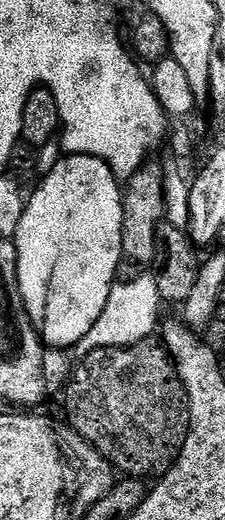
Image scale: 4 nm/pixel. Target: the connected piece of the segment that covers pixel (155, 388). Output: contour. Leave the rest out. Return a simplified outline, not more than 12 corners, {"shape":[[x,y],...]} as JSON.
{"shape":[[163,343],[76,365],[70,427],[117,473],[176,465],[190,406]]}

